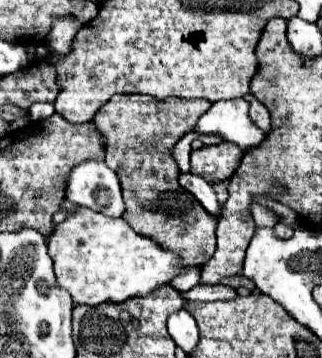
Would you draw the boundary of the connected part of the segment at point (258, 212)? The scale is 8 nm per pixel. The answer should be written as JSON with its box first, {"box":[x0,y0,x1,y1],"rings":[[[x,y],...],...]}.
{"box":[250,203,278,227],"rings":[[[253,203],[250,206],[250,212],[254,219],[256,226],[258,227],[273,227],[278,223],[278,217],[271,210],[263,205],[258,203]]]}

